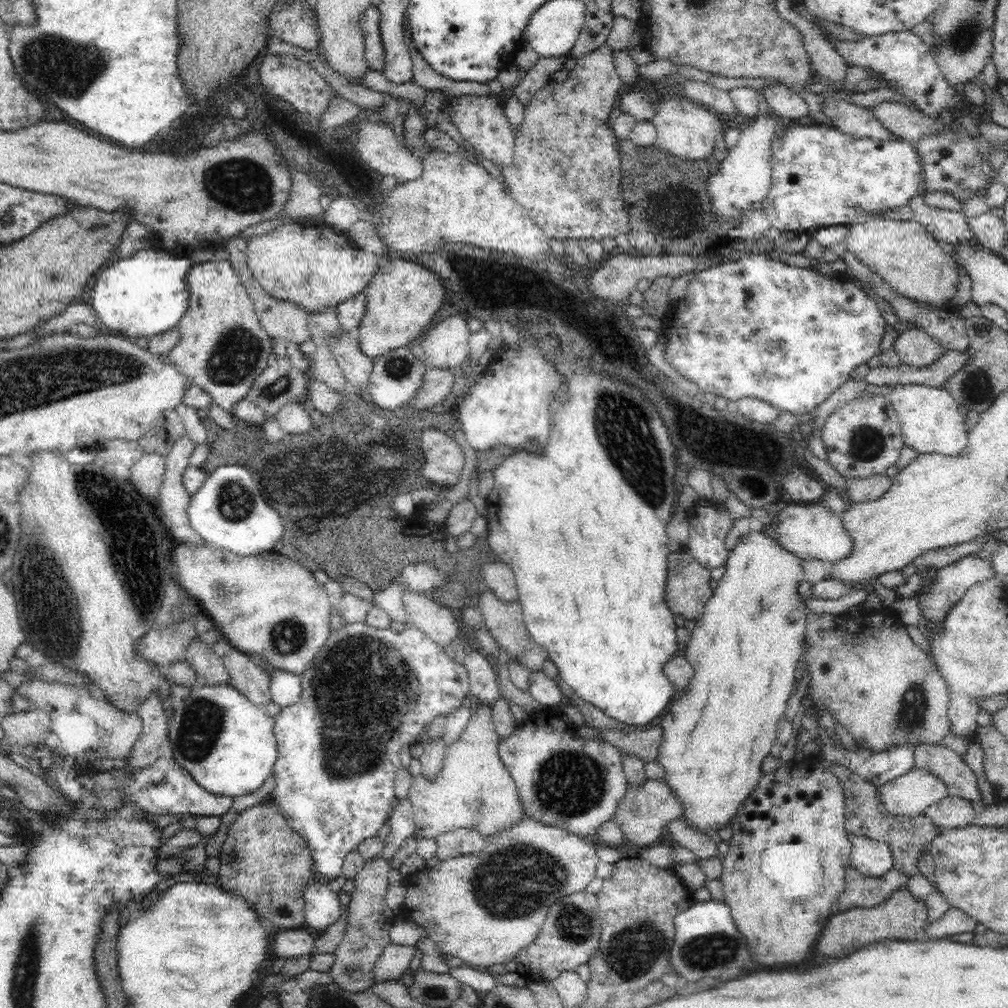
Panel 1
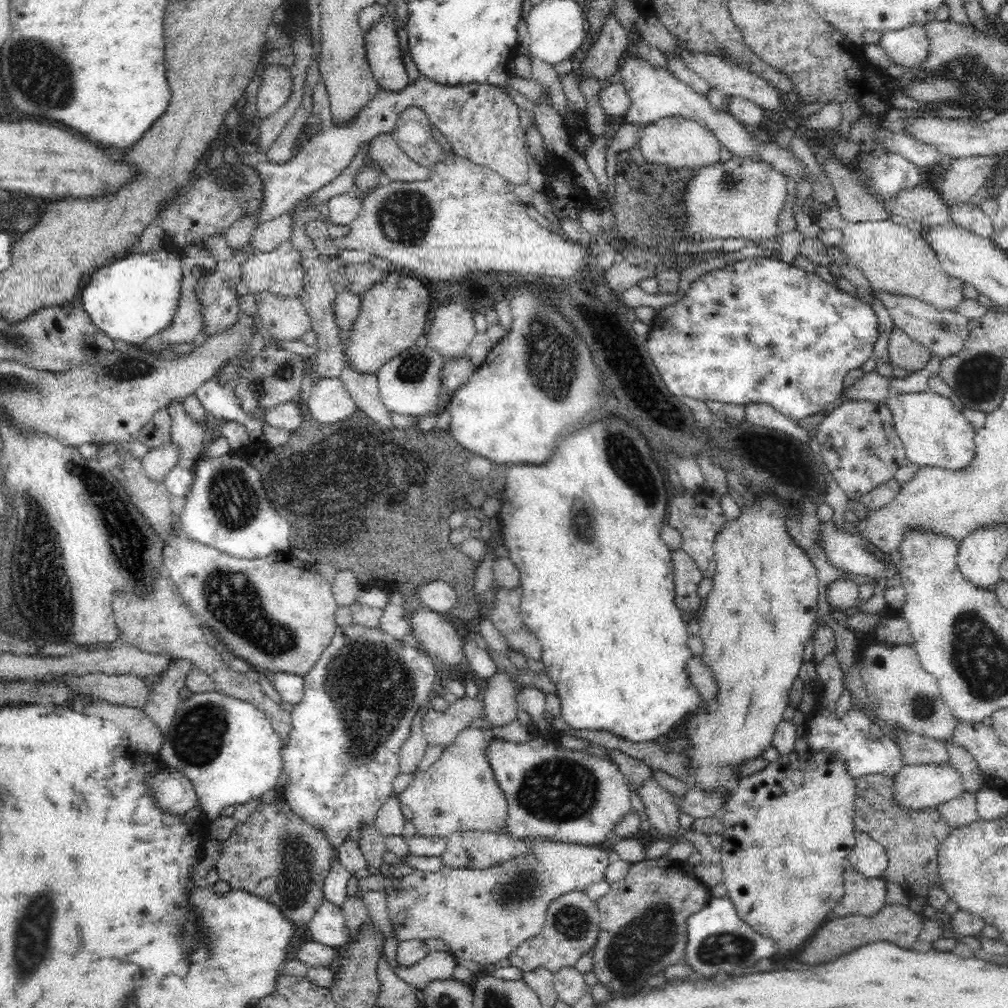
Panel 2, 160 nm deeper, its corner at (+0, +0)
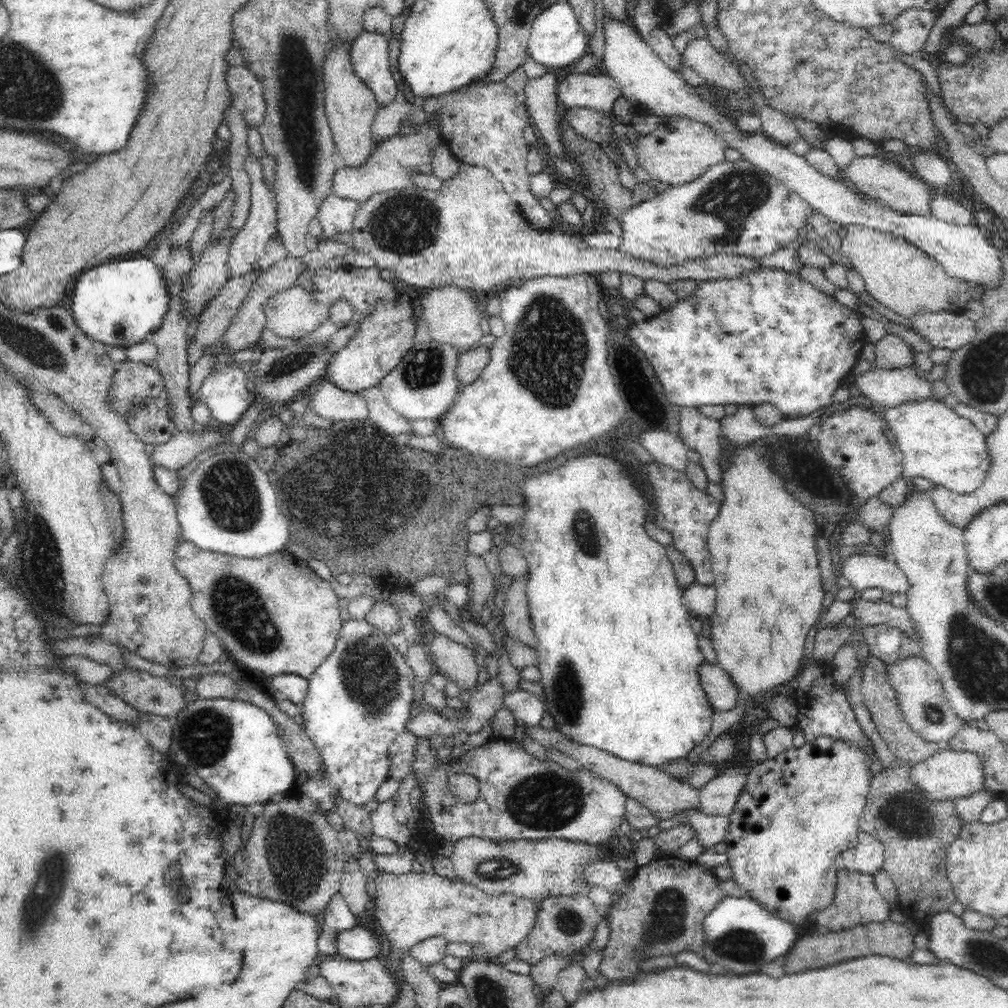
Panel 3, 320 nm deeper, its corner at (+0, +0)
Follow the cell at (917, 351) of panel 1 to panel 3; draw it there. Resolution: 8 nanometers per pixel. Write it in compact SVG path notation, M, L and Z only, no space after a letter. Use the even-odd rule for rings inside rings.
M886 335L874 346L875 363L881 369L894 369L903 365L913 365L912 351L896 335Z

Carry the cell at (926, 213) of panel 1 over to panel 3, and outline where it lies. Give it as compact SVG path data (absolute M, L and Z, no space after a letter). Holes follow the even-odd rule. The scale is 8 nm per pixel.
M856 156L848 166L844 166L844 168L838 166L838 178L842 181L852 182L858 192L892 207L900 214L931 216L928 186L920 178L912 177L911 173L905 171L894 159Z

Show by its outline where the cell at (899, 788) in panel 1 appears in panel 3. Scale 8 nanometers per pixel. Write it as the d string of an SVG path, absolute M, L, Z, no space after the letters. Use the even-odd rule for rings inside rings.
M943 746L937 754L931 755L927 760L911 767L911 778L927 798L932 798L934 800L948 800L949 798L955 801L956 799L967 797L972 793L984 790L984 764L986 763L984 763L984 759L982 759L980 755L967 751L951 750Z

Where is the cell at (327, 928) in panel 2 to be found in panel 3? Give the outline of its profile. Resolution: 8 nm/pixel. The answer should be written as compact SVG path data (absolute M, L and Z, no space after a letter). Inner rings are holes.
M354 927L337 936L336 948L343 957L356 962L374 960L380 956L380 943L369 929Z

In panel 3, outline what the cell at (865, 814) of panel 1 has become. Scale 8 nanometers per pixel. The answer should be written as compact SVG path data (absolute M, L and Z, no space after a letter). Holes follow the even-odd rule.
M896 764L878 773L871 780L867 803L860 818L859 831L871 834L884 845L882 870L892 879L898 893L896 908L919 927L929 925L931 918L940 913L950 912L950 906L957 901L946 870L949 846L960 836L964 828L958 817L955 801L927 798L911 778L911 767Z

